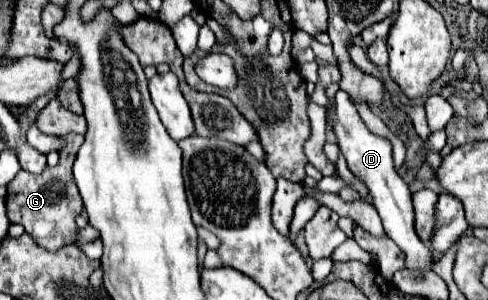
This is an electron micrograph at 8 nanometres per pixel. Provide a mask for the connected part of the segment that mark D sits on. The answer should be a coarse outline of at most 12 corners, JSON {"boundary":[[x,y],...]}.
{"boundary":[[338,90],[328,110],[350,172],[368,186],[406,268],[430,272],[392,144]]}

